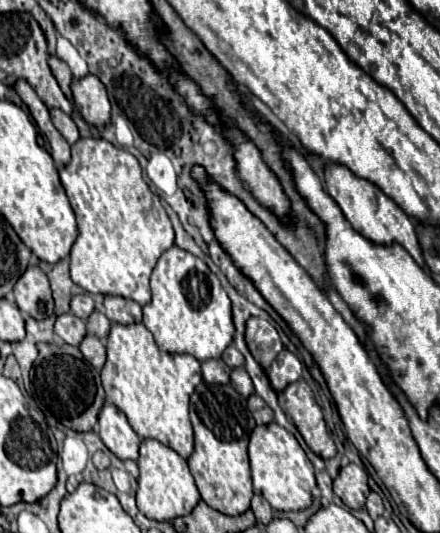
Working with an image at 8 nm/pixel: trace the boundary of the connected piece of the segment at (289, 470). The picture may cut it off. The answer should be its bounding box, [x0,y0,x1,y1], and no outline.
[250,422,316,510]

